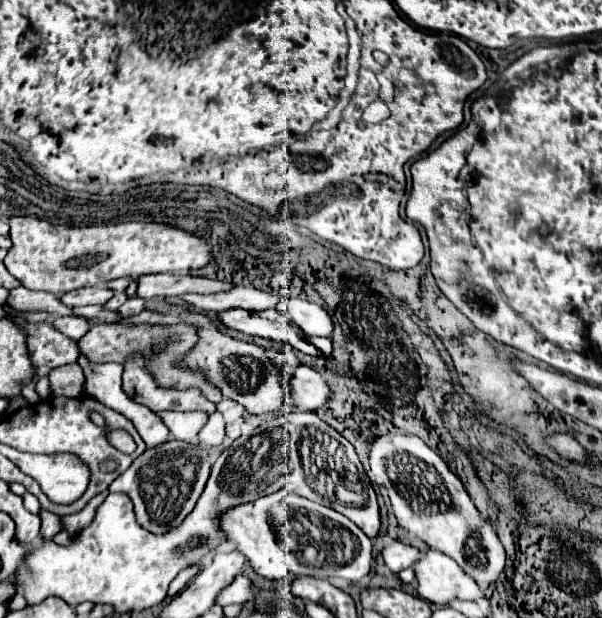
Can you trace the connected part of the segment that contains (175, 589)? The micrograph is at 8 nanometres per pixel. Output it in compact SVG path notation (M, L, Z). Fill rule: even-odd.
M193 567L193 569L183 569L183 571L173 579L173 583L169 585L169 593L167 593L167 597L175 597L177 593L181 593L181 591L187 587L187 583L189 583L197 573L199 573L197 567Z

